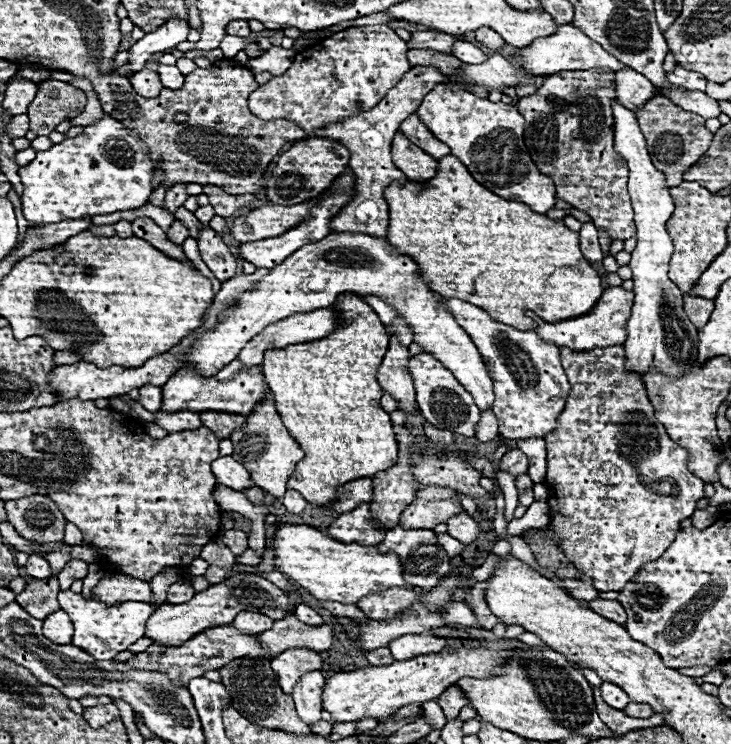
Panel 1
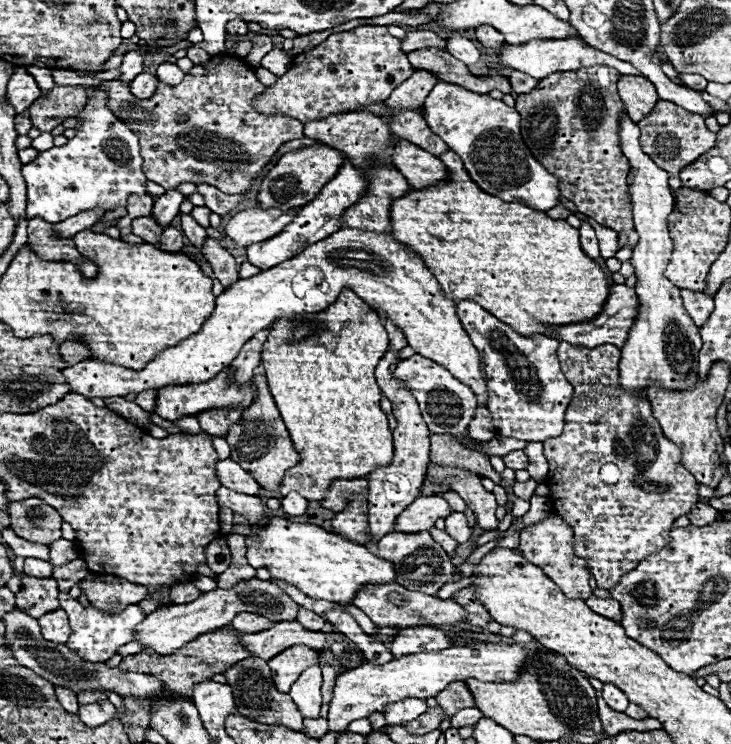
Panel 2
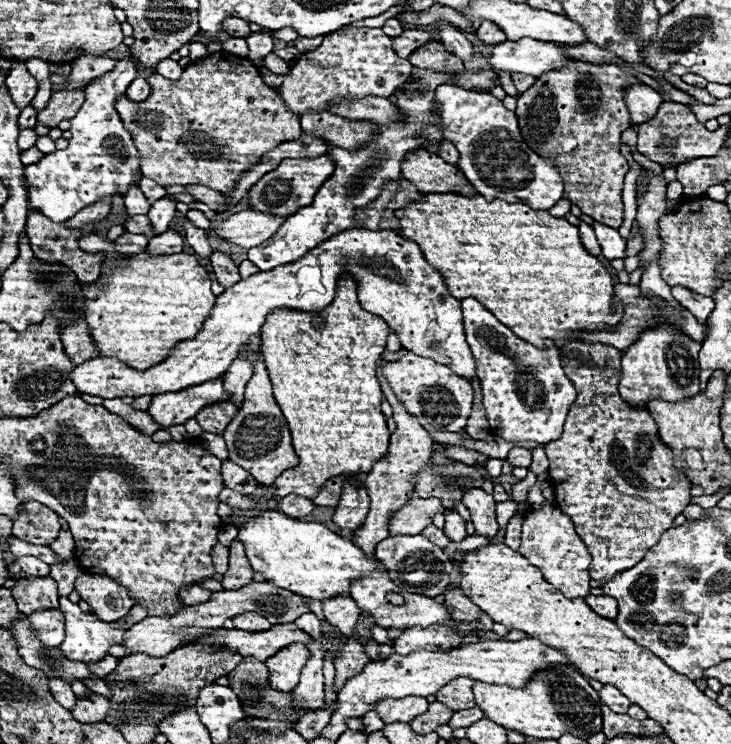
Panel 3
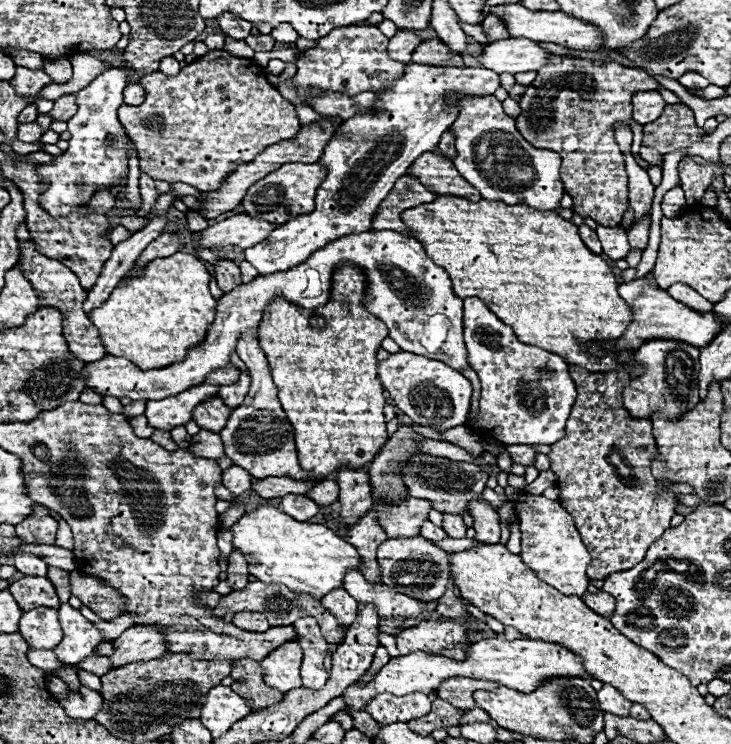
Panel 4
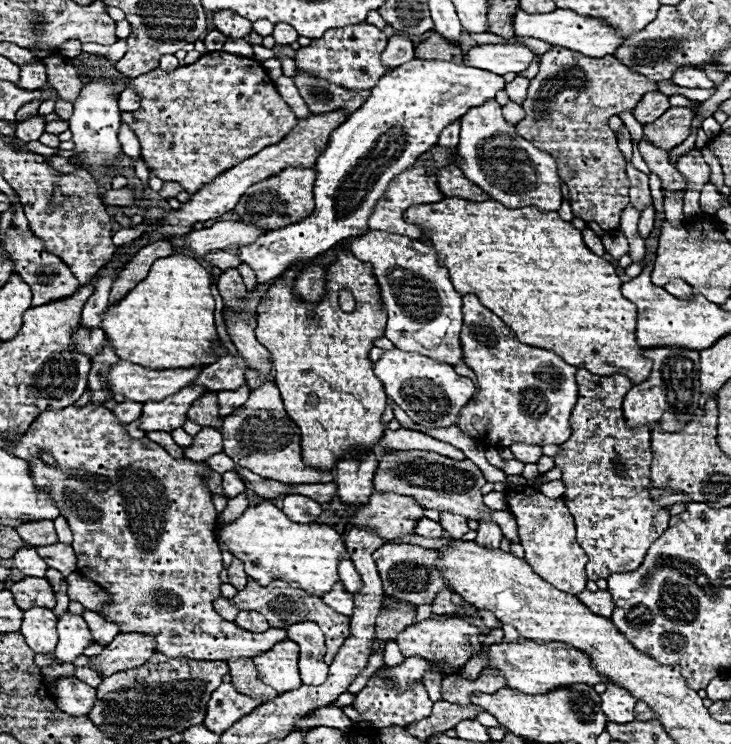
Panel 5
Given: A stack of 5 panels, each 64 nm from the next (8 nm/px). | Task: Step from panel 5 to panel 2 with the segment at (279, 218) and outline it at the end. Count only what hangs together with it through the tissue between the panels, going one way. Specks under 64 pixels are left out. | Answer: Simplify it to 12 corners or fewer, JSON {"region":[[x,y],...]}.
{"region":[[322,142],[282,156],[256,192],[260,208],[306,206],[342,152]]}

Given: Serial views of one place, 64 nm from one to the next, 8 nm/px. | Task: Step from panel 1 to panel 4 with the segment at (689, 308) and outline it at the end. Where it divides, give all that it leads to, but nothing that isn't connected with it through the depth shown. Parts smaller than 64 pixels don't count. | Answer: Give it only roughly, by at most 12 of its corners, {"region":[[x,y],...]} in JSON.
{"region":[[672,284],[668,294],[682,304],[708,312],[712,302],[704,300],[690,286]]}

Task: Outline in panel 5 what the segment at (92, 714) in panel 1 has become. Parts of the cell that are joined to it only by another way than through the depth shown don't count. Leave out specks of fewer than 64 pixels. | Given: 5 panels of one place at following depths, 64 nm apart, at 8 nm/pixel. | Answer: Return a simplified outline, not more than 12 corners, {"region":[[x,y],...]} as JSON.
{"region":[[60,676],[52,690],[68,716],[86,716],[96,688],[74,676]]}

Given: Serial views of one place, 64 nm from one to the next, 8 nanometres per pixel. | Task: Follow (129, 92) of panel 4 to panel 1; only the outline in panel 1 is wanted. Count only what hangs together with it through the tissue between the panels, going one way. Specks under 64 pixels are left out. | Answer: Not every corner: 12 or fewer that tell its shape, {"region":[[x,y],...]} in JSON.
{"region":[[144,68],[130,78],[136,94],[150,98],[164,88],[158,72]]}

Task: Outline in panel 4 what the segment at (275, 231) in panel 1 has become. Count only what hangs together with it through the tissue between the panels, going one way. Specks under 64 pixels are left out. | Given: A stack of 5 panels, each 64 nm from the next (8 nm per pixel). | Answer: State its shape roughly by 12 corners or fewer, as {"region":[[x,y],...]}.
{"region":[[236,214],[198,232],[200,248],[250,248],[276,224]]}

